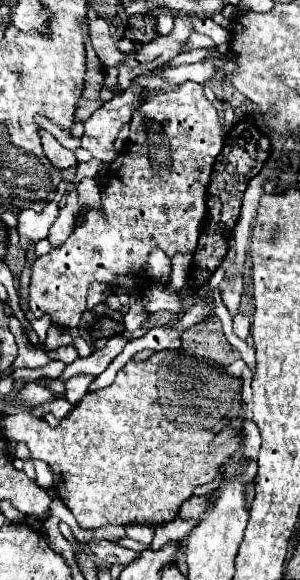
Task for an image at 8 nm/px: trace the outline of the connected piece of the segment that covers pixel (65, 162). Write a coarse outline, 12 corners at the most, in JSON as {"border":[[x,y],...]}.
{"border":[[53,134],[43,136],[45,156],[63,170],[77,164],[75,154],[63,148]]}

